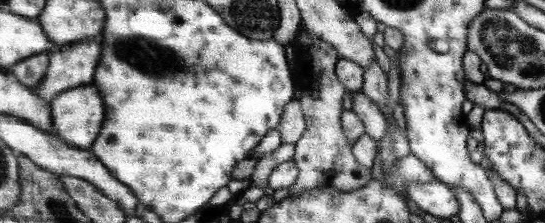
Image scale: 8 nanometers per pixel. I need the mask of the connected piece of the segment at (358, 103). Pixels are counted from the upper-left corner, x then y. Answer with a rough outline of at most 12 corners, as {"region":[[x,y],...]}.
{"region":[[350,91],[350,110],[374,140],[375,156],[387,127],[380,109],[360,91]]}

